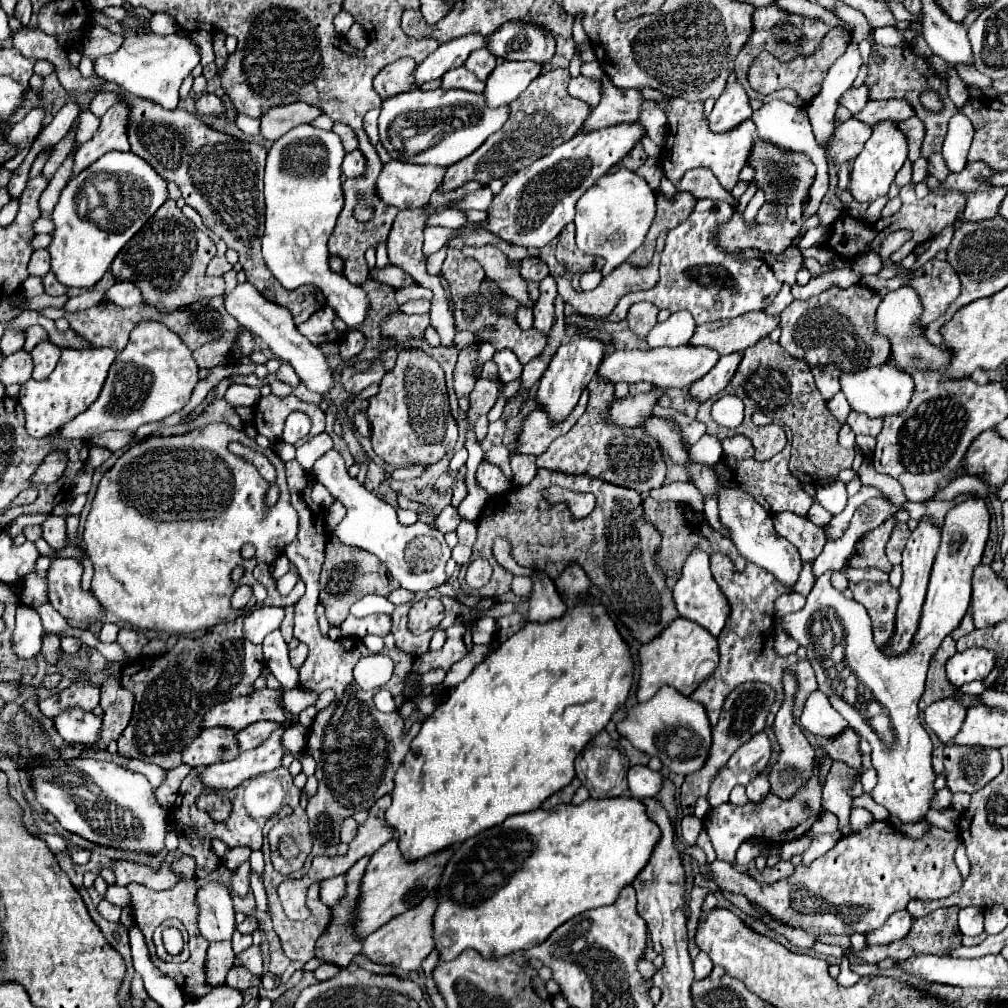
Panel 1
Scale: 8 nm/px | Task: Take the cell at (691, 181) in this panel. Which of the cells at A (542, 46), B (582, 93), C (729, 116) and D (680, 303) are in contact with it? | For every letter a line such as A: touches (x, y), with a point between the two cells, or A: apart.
A: apart
B: apart
C: apart
D: touches (718, 199)

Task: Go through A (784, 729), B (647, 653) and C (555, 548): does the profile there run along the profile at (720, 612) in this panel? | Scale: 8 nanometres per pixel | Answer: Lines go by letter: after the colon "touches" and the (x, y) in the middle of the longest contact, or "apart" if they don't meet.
A: apart
B: touches (698, 625)
C: touches (674, 603)

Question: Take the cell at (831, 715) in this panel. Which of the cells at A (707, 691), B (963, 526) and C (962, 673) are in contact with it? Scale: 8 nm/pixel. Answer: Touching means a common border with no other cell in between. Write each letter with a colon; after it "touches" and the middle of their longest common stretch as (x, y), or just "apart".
A: touches (805, 703)
B: touches (834, 707)
C: apart

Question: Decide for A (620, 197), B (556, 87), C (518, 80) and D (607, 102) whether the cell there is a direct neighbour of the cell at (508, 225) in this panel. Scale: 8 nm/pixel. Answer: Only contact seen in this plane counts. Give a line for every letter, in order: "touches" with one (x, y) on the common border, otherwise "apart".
A: touches (583, 193)
B: touches (546, 154)
C: apart
D: touches (609, 125)

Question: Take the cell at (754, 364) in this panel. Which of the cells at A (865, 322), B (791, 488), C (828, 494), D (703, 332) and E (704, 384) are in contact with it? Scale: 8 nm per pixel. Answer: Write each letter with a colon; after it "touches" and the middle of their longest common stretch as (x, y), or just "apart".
A: touches (792, 355)
B: touches (790, 454)
C: touches (826, 477)
D: touches (755, 343)
E: touches (733, 375)

